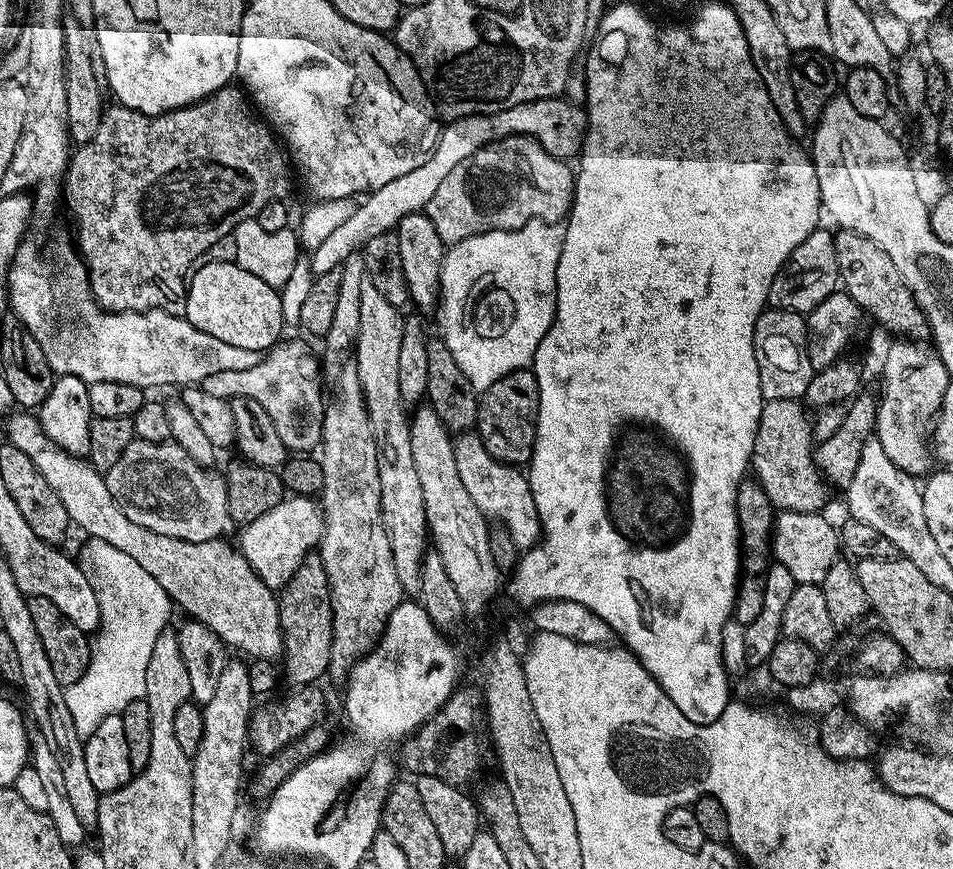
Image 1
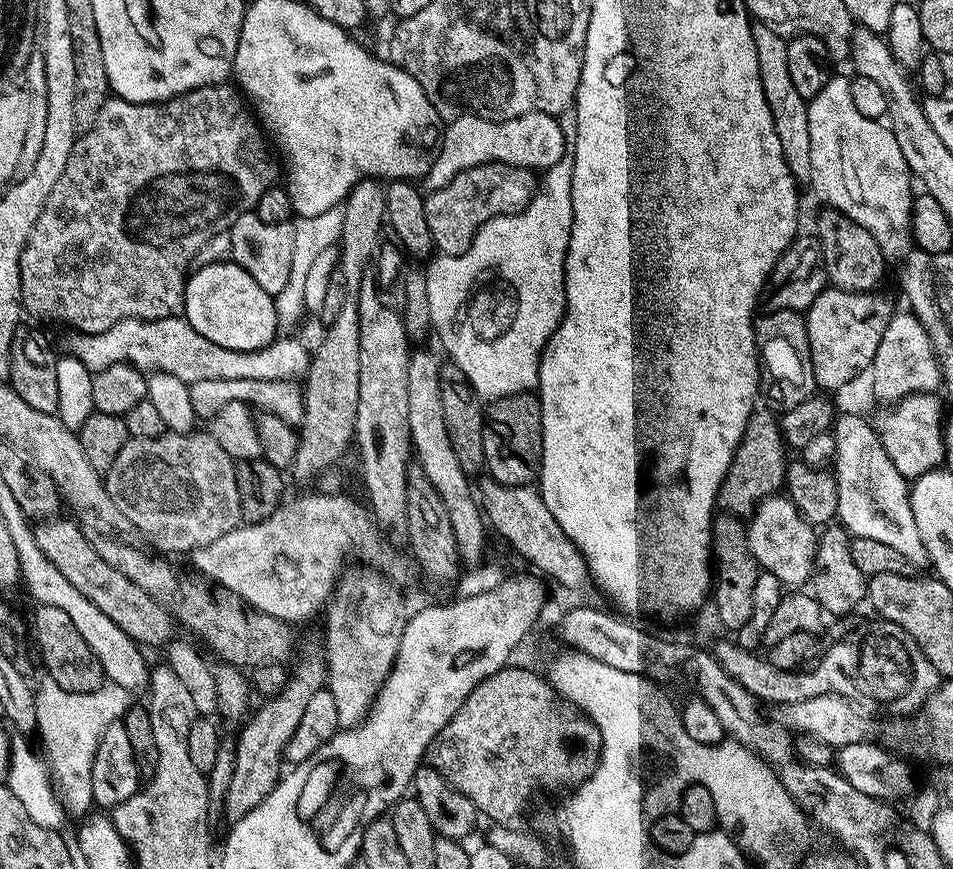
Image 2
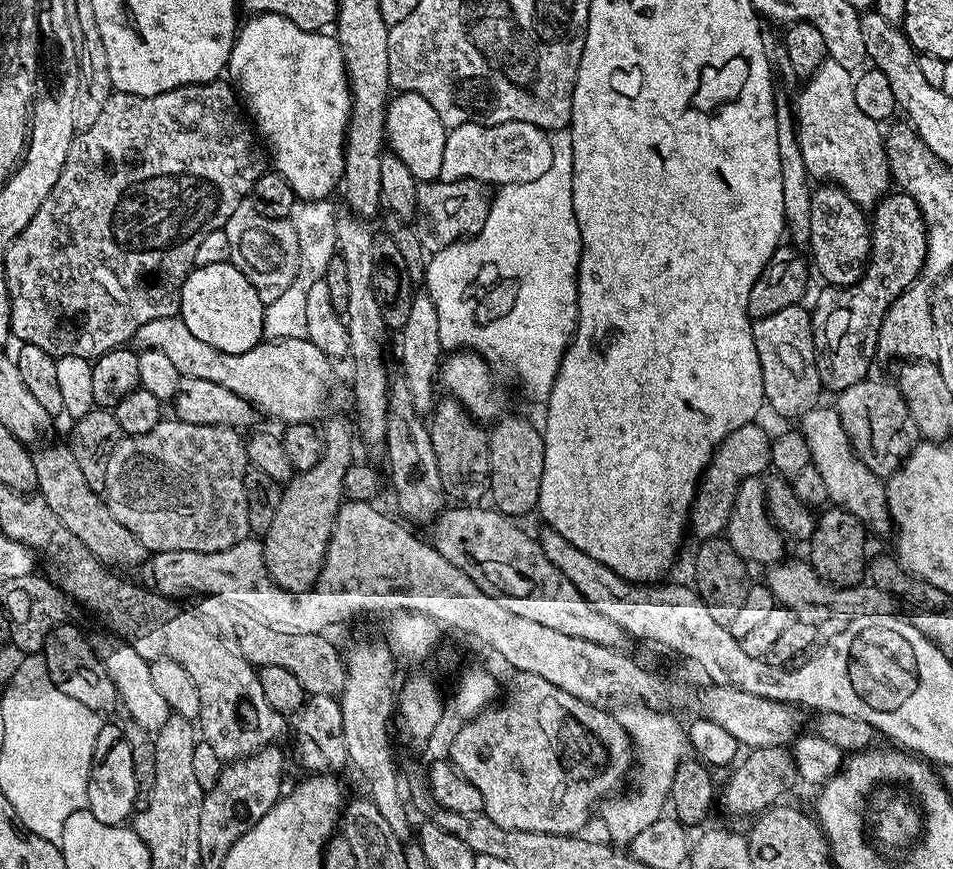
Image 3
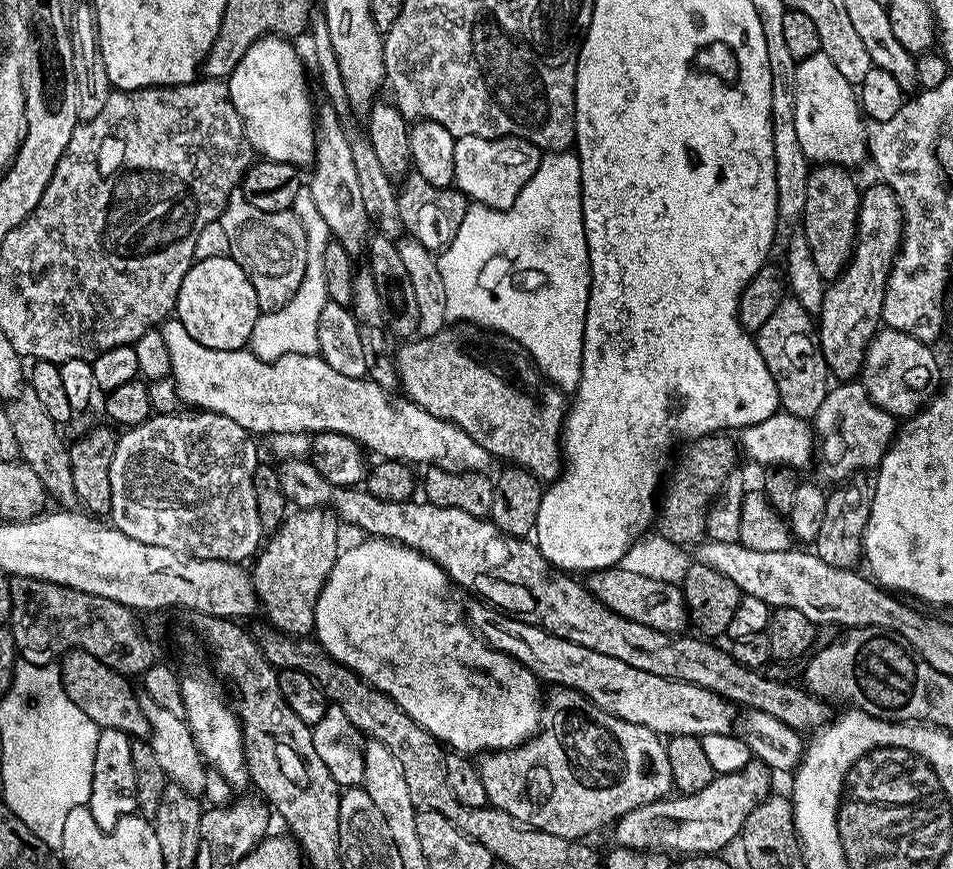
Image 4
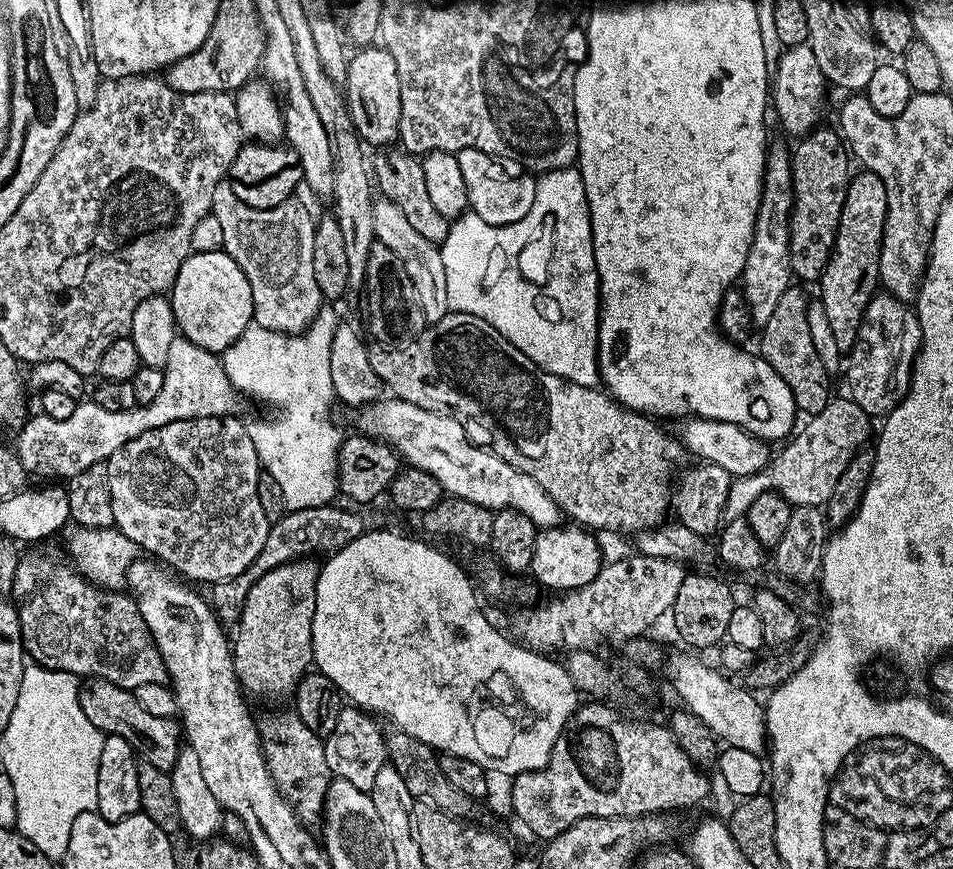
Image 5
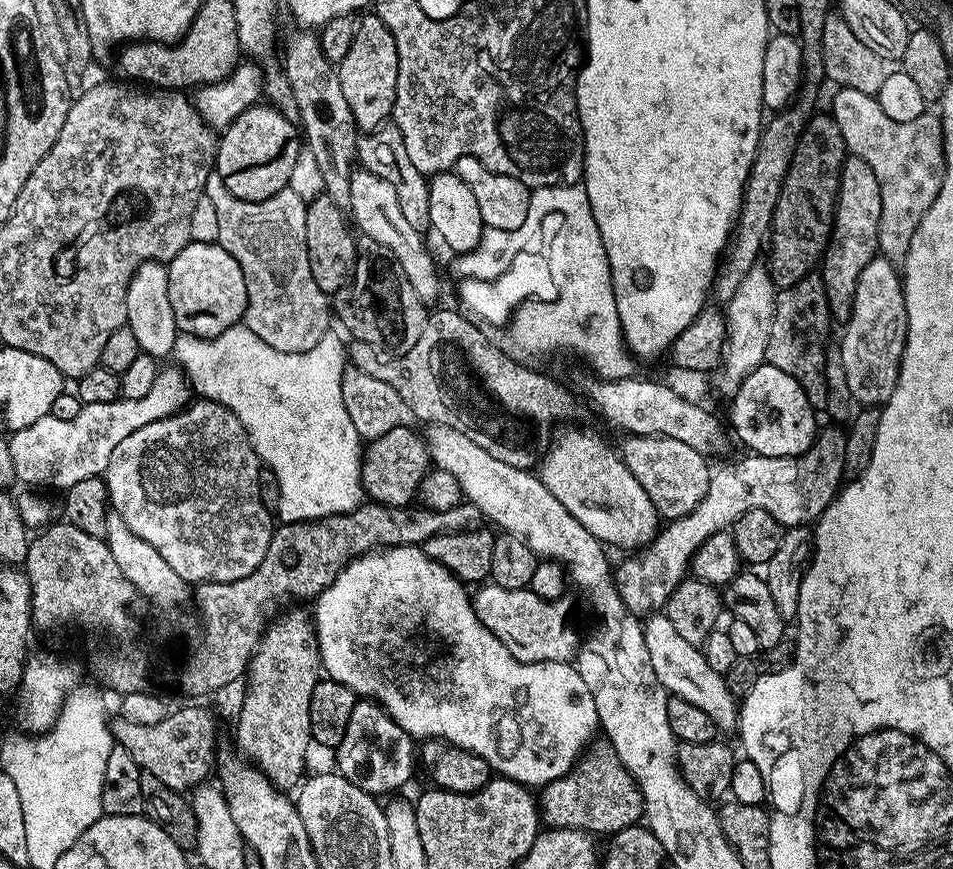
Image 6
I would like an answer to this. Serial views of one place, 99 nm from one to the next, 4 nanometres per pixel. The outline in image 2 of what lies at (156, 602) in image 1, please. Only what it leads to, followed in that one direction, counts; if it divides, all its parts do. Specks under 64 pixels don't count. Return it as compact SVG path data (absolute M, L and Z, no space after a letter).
M105 682L92 692L69 692L63 697L61 704L56 704L57 689L47 687L35 693L36 732L44 747L44 756L52 767L52 776L60 787L60 796L64 799L65 806L76 818L80 818L93 807L90 770L94 766L98 742L102 734L106 734L106 726L123 721L124 714L130 707L130 694L122 686Z

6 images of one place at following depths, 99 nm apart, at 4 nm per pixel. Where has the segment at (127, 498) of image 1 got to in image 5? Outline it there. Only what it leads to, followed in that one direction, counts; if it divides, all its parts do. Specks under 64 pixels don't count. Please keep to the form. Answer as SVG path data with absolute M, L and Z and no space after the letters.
M229 414L227 416L190 418L189 420L171 422L170 425L147 430L146 433L142 433L140 437L134 438L133 441L126 442L107 461L110 470L110 498L114 506L115 527L119 528L122 534L126 534L126 538L133 540L137 549L144 551L145 548L149 552L145 552L149 557L163 562L173 573L179 574L188 582L205 580L205 585L211 586L220 583L221 580L234 578L238 574L242 574L242 570L246 570L246 566L250 566L250 562L254 562L254 558L258 558L262 546L266 546L266 534L270 525L266 514L262 514L262 506L258 502L258 478L262 471L260 459L254 450L254 442L250 442L248 424L245 421L235 420L236 418L235 415Z

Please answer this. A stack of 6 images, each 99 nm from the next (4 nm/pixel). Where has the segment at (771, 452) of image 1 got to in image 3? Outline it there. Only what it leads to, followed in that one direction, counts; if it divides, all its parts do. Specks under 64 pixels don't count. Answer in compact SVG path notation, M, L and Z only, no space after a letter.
M753 422L734 430L717 446L712 460L704 468L700 487L697 488L692 503L692 511L688 514L690 532L691 535L692 532L696 535L697 541L719 537L727 529L728 519L732 516L732 508L736 504L738 488L743 480L769 471L772 462L770 432L758 425L759 423Z

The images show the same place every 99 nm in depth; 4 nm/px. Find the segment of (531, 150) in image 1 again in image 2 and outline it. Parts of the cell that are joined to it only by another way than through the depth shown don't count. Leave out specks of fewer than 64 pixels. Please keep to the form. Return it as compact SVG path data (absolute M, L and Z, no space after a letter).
M483 164L458 174L446 186L429 191L426 206L426 226L430 226L437 253L457 256L467 250L477 230L495 216L515 216L532 201L538 180L529 169L509 164Z

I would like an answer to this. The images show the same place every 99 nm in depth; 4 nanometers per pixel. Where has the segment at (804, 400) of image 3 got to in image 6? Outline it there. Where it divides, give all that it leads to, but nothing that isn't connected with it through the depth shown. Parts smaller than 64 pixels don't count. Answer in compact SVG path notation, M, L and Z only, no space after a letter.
M809 274L794 286L779 289L774 318L770 326L770 342L766 346L764 358L767 363L774 365L778 370L790 374L790 378L794 378L794 382L798 382L798 386L802 386L806 398L816 410L823 409L826 402L826 374L824 373L826 343L824 344L824 339L828 336L828 324L830 325L828 299L824 281L819 275Z

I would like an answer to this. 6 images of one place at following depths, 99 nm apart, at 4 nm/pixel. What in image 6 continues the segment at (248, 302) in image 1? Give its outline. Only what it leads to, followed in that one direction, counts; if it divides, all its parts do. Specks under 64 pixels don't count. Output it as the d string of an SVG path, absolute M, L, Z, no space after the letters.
M190 242L174 259L167 261L170 310L174 310L174 322L181 333L189 336L217 336L241 323L248 305L246 278L242 266L220 244Z

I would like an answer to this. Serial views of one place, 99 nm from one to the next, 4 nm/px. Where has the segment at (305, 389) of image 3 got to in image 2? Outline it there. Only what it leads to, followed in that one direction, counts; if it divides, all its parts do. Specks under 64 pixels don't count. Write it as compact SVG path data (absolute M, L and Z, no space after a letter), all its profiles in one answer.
M183 318L170 320L123 320L110 330L99 332L93 336L83 334L69 335L67 351L77 356L90 371L97 372L111 364L133 364L145 374L154 372L169 372L174 378L182 378L187 384L202 382L203 380L233 380L234 378L250 378L251 380L291 380L303 377L308 371L310 359L309 349L304 349L296 340L283 340L277 338L264 348L239 352L238 350L226 350L198 334L189 326L188 321Z

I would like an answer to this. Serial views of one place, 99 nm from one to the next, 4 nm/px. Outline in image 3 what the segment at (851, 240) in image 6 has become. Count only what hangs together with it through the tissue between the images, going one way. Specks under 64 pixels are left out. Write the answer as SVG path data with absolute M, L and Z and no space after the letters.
M903 190L889 191L876 203L870 212L870 227L872 230L872 249L868 255L868 263L864 265L864 273L858 282L845 288L835 286L821 287L820 297L816 305L811 305L812 337L816 351L816 369L821 385L828 388L832 394L844 392L854 386L859 380L869 375L868 367L872 360L877 359L876 343L882 322L890 310L890 306L907 288L912 287L921 279L924 271L924 259L928 253L928 227L924 221L922 210L914 198Z

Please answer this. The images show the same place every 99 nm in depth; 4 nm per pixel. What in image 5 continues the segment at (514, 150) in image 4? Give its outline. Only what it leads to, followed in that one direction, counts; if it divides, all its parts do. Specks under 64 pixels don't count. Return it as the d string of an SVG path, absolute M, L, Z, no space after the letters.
M467 148L456 153L458 167L462 169L462 178L466 182L468 206L471 211L482 218L482 222L490 222L494 226L506 226L526 218L530 214L530 206L534 206L537 177L532 174L515 176L507 172L505 165L499 159L487 156L473 148Z

